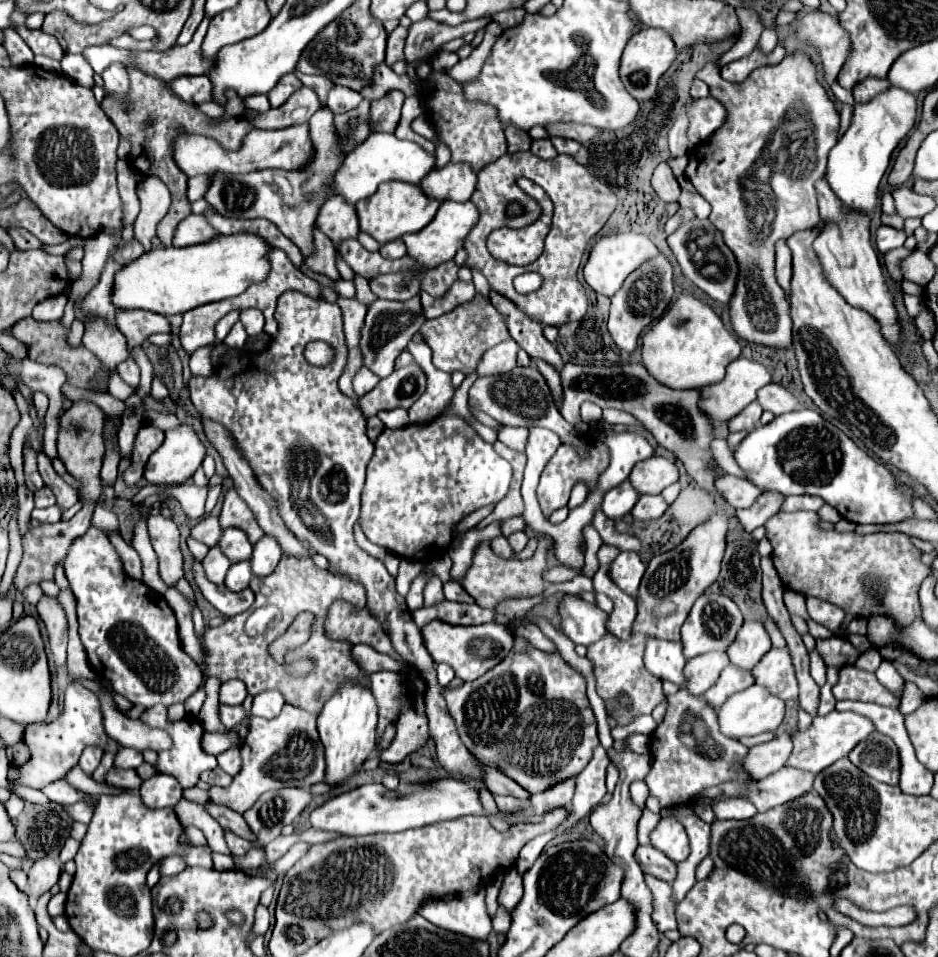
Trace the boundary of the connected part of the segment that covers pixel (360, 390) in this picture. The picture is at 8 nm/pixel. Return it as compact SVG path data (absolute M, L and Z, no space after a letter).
M361 368L361 370L357 370L357 374L353 378L353 390L357 392L357 396L363 396L369 390L373 390L377 386L377 382L379 382L377 376L373 376L373 374L369 374L369 370Z

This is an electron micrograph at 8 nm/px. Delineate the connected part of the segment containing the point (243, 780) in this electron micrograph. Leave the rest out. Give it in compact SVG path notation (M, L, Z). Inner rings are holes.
M285 704L281 714L273 720L265 720L265 718L257 718L257 716L249 716L249 732L241 744L241 758L243 758L243 768L241 772L233 778L231 786L227 788L211 788L211 802L217 804L225 804L227 808L237 810L239 814L243 814L245 810L249 810L257 798L269 790L281 790L281 788L309 788L317 782L325 780L325 750L323 744L319 740L319 732L317 732L317 714L307 712L303 708L297 708L293 704Z

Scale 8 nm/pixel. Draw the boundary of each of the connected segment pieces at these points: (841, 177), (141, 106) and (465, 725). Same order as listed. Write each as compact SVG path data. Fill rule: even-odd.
M837 82L831 84L831 90L837 100L853 104L855 114L849 130L837 140L837 144L829 152L825 180L829 182L831 190L845 206L849 206L853 212L871 218L879 204L879 182L889 166L891 152L897 148L897 144L907 136L907 132L915 124L915 116L917 116L915 96L901 88L889 88L885 90L885 94L873 98L873 102L865 106L857 106L851 92L841 88Z
M129 74L131 78L131 88L127 94L105 94L101 106L103 112L109 116L109 120L115 124L119 134L129 140L131 152L129 152L129 162L131 166L141 172L143 176L157 176L161 178L171 192L171 206L169 214L159 222L157 226L157 238L161 240L161 246L171 246L173 230L177 222L187 218L191 214L189 200L185 198L185 174L177 170L177 164L173 162L173 156L169 154L169 142L179 134L181 130L197 130L199 134L209 134L213 138L221 138L221 142L229 150L239 150L243 146L245 136L255 130L253 124L249 124L245 118L229 118L225 122L213 122L207 114L199 110L197 104L193 102L183 102L177 98L171 88L166 87L167 83L151 76L151 74Z
M515 638L515 646L505 662L475 682L465 682L457 688L443 688L441 694L467 750L479 762L499 768L527 792L537 794L561 778L577 776L591 758L589 742L599 742L597 722L585 694L585 684L585 676L569 666L561 654L535 650L523 638Z

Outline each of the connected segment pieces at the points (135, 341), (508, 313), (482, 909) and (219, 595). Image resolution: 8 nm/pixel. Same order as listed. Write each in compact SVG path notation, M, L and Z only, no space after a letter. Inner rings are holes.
M115 310L117 328L127 338L129 352L135 346L141 346L149 334L155 332L169 332L169 322L161 314L153 314L147 310Z
M491 290L491 304L497 306L497 310L503 314L503 320L507 324L507 330L511 334L511 338L531 356L531 358L539 358L545 360L547 364L551 364L555 370L563 370L563 360L559 356L559 352L555 350L553 344L549 344L543 336L543 328L539 322L533 322L529 318L525 318L525 314L521 314L517 310L517 306L513 306L513 302L509 302L507 298L501 298L501 294Z
M469 888L455 900L429 900L419 908L419 914L431 924L453 930L465 936L485 940L491 932L491 918L485 906L485 888Z
M193 560L193 576L195 584L199 586L201 594L223 614L223 616L235 616L241 612L247 612L255 600L253 592L245 588L243 592L233 592L225 584L213 584L205 576L205 570L199 560Z

